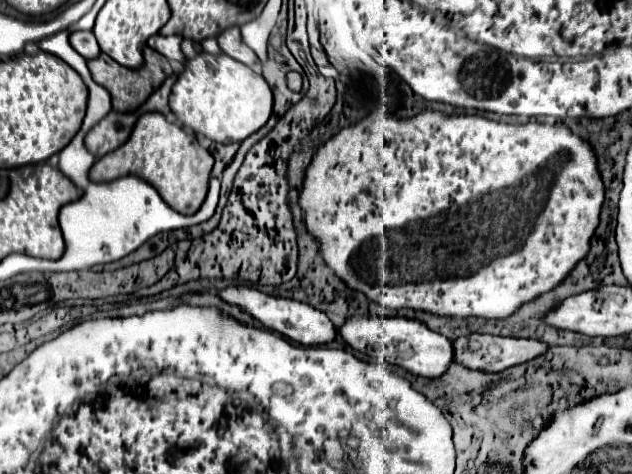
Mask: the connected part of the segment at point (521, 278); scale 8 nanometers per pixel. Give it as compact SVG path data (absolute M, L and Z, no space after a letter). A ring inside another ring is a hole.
M423 112L407 120L395 120L391 116L385 116L381 122L373 126L371 116L367 116L355 126L343 128L337 136L333 136L327 144L323 144L317 150L311 166L305 172L305 182L303 182L299 204L305 210L307 230L321 242L323 260L331 266L331 270L347 286L363 292L367 298L379 302L381 306L393 308L393 310L399 310L399 308L425 310L425 312L435 312L439 316L507 318L521 304L555 288L567 276L567 272L575 266L575 262L587 256L589 240L599 224L599 212L603 204L603 182L597 172L597 160L595 160L591 144L571 134L571 130L565 126L537 124L537 122L501 124L501 122L485 120L481 116L469 116L469 114L445 116L441 112ZM509 202L515 204L515 212L517 210L525 212L525 206L527 206L527 222L495 222L501 218L501 212L511 214L511 208L507 206Z

